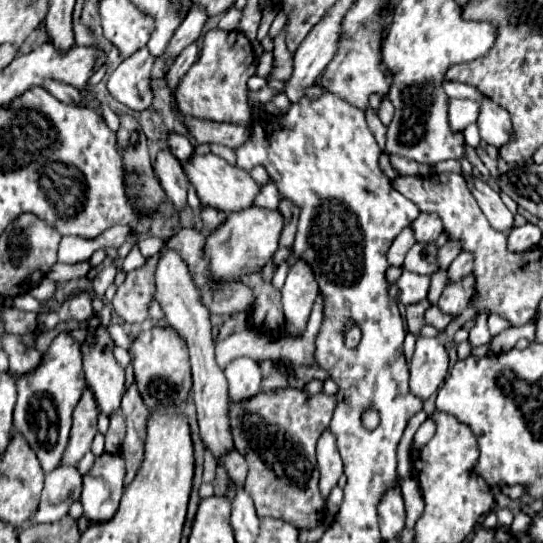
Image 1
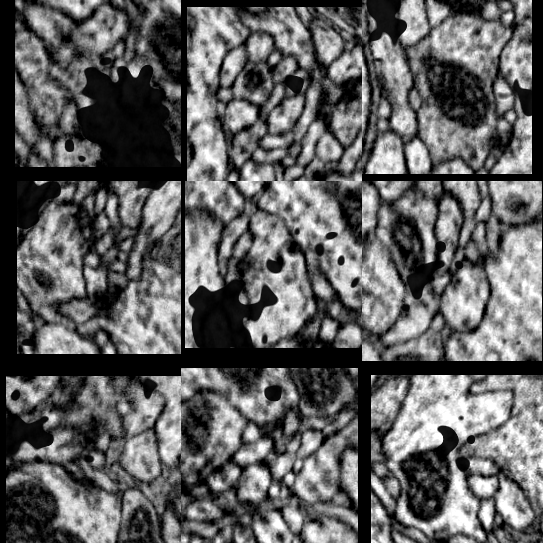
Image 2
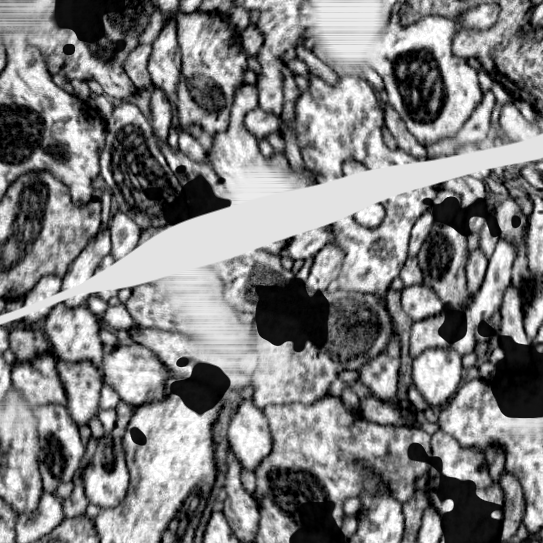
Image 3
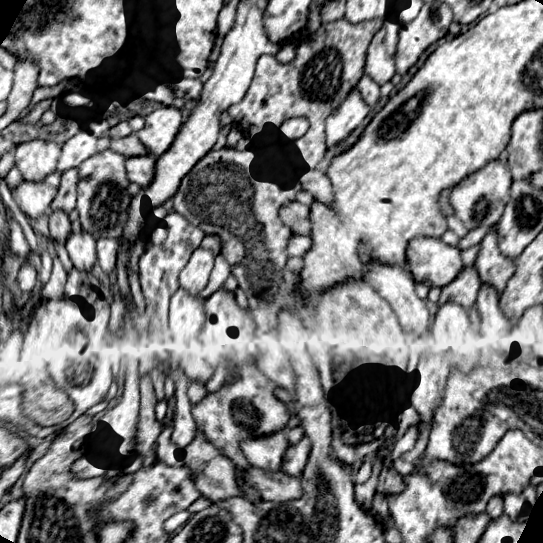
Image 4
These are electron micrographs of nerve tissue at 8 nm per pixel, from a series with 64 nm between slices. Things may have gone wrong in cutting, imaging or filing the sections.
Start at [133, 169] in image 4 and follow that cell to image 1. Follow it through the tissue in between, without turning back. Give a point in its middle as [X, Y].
[412, 288]

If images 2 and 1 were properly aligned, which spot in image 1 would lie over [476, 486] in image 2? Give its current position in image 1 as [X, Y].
[467, 111]

